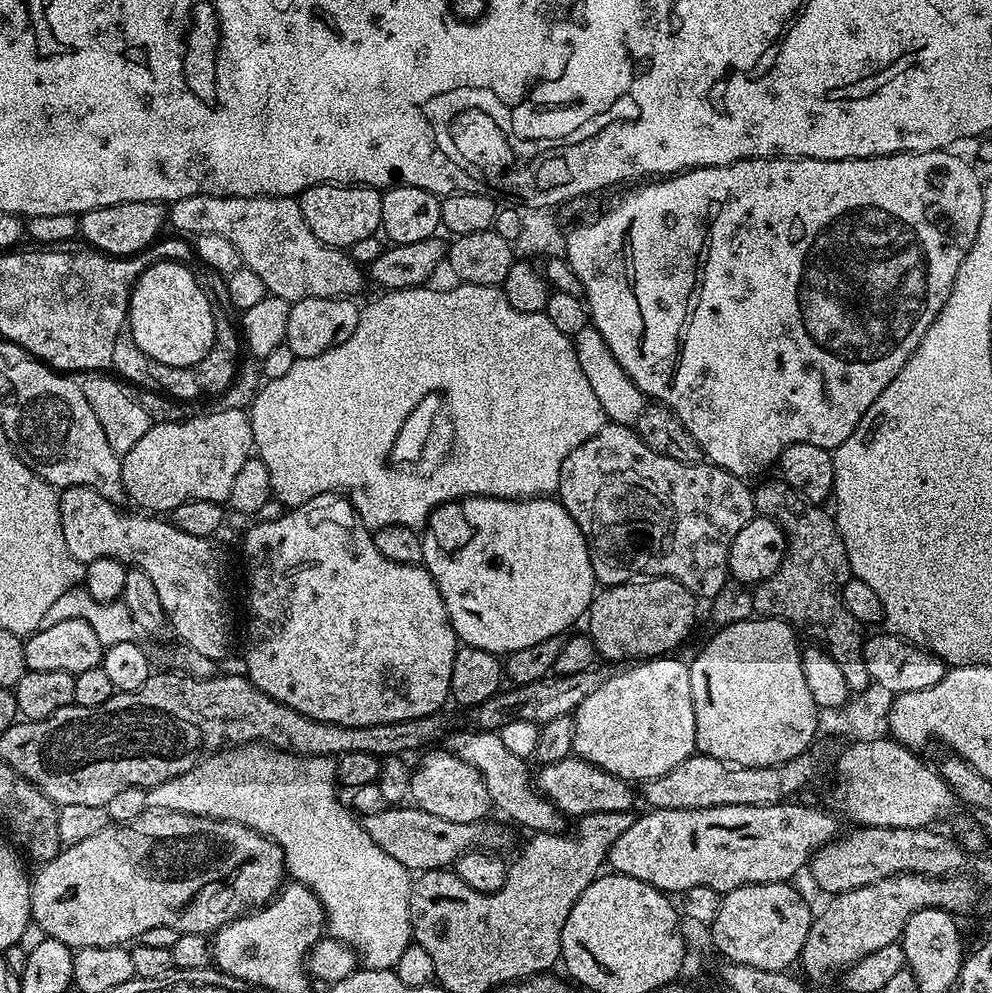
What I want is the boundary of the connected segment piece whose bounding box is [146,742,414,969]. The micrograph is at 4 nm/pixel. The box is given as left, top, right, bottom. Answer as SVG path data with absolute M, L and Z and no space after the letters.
M259 742L255 744L241 744L239 746L229 746L223 750L217 750L205 755L199 764L195 764L186 774L178 774L178 778L170 778L158 786L147 789L146 802L149 809L162 812L181 812L182 814L194 814L195 816L205 816L215 820L233 820L242 826L250 826L258 830L263 836L268 836L284 852L284 863L286 872L293 881L305 884L317 898L324 908L326 917L326 932L331 939L346 942L351 948L356 949L363 967L366 968L391 968L395 969L398 957L402 955L402 950L406 950L408 944L413 943L412 923L410 922L410 894L414 883L413 873L408 871L402 862L395 858L390 858L370 834L366 834L363 823L354 815L351 807L344 804L336 797L338 793L338 781L336 779L336 760L330 756L298 756L295 752L286 752L282 748L265 746Z

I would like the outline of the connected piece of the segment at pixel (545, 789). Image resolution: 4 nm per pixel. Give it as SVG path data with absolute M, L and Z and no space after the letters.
M575 754L553 764L545 764L539 771L539 791L547 796L549 802L565 817L579 818L586 814L598 814L606 810L627 812L633 807L631 805L633 785L629 781L611 776L598 765L586 762Z

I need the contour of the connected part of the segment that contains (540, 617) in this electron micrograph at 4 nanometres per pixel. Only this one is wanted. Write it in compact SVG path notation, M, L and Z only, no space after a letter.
M470 496L462 500L449 500L447 504L439 504L436 509L428 515L428 523L423 525L422 539L424 542L423 567L427 568L429 574L434 578L438 590L442 594L442 602L446 606L446 614L452 623L452 629L456 632L456 639L461 645L469 648L481 648L487 652L507 654L514 650L522 650L525 646L535 646L538 642L546 642L546 638L564 636L569 631L568 627L576 619L583 617L592 605L592 598L598 588L598 581L590 554L586 546L586 538L570 518L570 514L560 505L556 498L529 498L526 500L499 500L493 496Z

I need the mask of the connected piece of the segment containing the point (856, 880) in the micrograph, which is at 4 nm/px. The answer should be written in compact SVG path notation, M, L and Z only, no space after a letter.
M856 826L853 832L837 835L826 846L812 853L810 872L812 868L812 880L827 894L837 892L849 892L862 886L870 886L882 878L900 876L904 872L913 872L919 876L946 876L961 871L964 864L965 849L951 835L943 836L940 832L932 832L931 827L926 828L865 828Z

